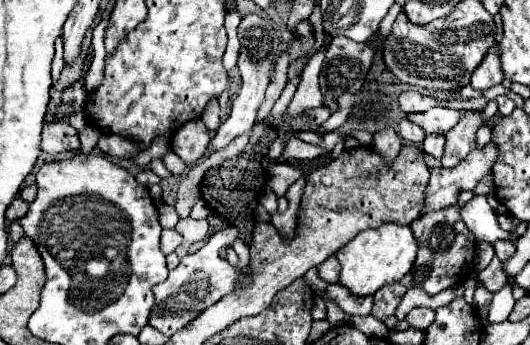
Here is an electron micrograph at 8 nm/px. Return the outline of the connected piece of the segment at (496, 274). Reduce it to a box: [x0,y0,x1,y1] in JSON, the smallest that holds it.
[480,256,508,293]

